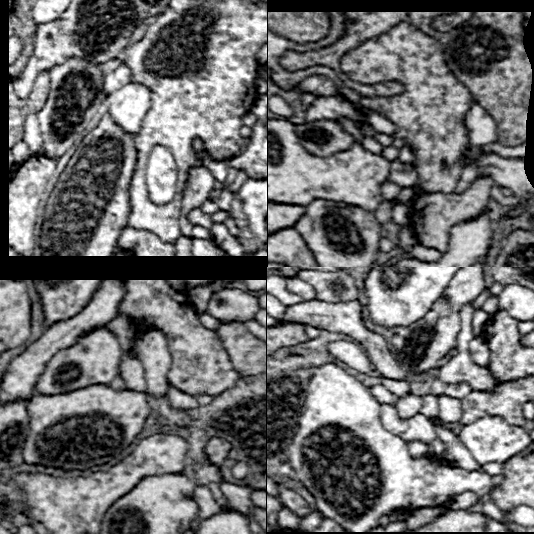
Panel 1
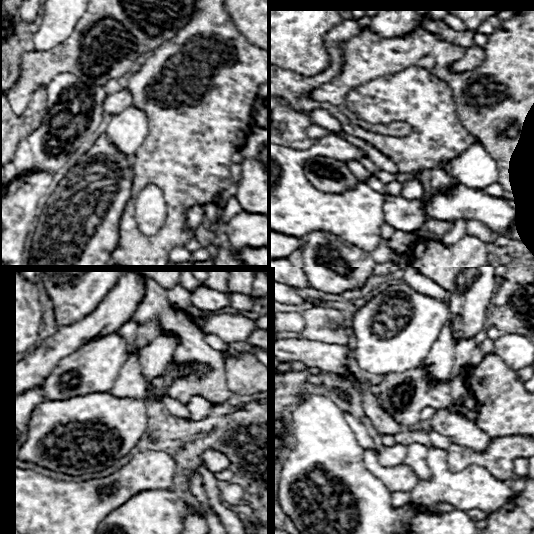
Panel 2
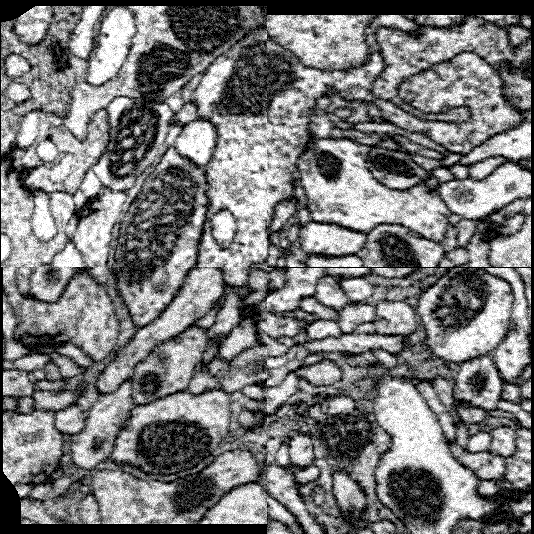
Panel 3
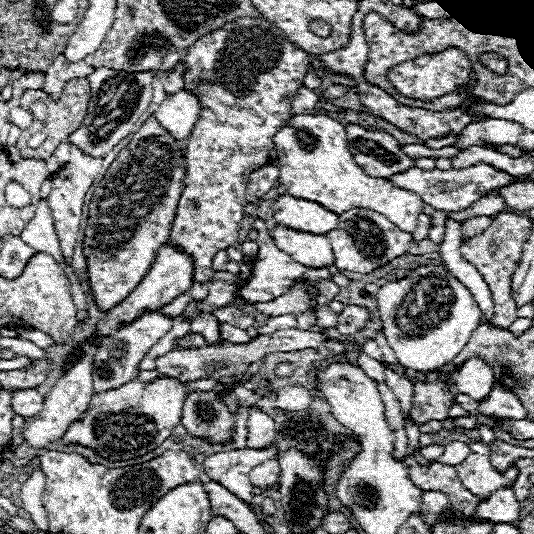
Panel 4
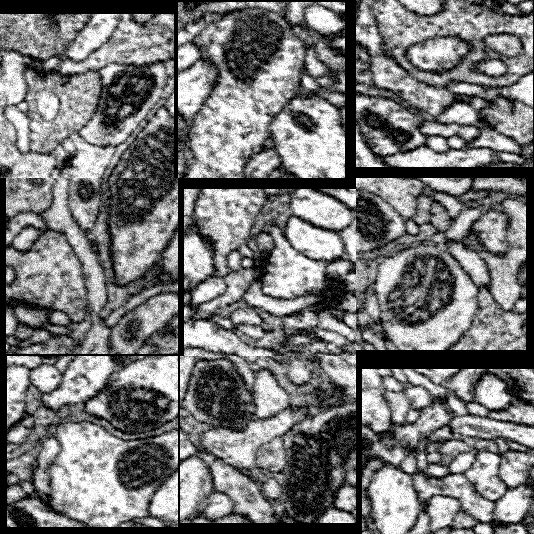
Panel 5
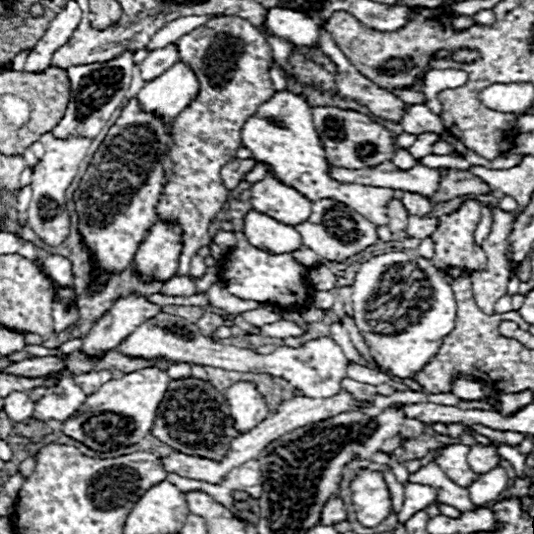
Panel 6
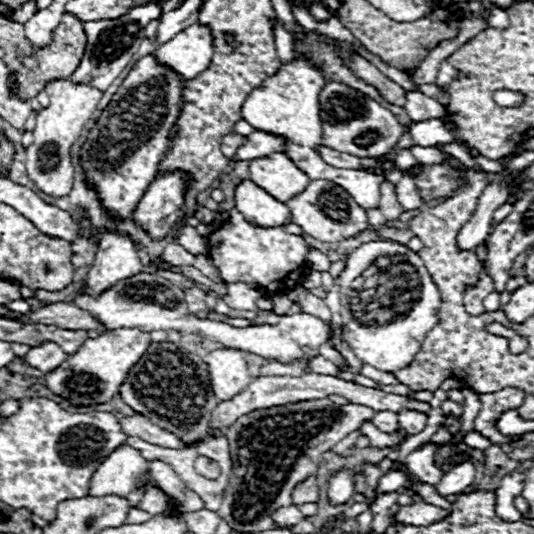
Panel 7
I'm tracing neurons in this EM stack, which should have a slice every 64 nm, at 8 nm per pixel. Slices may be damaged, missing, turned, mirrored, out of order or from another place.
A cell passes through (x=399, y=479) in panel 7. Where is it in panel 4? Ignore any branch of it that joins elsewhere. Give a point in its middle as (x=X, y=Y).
(x=436, y=503)

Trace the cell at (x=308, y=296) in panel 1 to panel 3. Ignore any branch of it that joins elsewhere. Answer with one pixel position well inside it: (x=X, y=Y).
(x=350, y=317)

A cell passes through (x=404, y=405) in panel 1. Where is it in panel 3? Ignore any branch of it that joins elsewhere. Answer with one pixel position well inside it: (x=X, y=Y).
(x=480, y=441)

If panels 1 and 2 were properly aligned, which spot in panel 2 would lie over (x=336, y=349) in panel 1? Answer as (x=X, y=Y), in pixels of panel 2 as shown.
(x=326, y=387)

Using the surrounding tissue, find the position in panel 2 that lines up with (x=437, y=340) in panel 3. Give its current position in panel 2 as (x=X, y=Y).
(x=360, y=354)

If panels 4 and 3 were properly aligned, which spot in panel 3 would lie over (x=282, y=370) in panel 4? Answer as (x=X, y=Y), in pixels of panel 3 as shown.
(x=321, y=376)

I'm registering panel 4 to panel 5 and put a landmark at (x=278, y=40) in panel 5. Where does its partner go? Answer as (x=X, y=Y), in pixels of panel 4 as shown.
(x=277, y=52)

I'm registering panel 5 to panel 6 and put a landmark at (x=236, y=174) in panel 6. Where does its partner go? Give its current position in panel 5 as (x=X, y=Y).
(x=261, y=166)

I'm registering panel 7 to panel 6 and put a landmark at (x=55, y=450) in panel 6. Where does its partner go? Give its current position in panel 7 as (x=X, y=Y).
(x=27, y=402)

